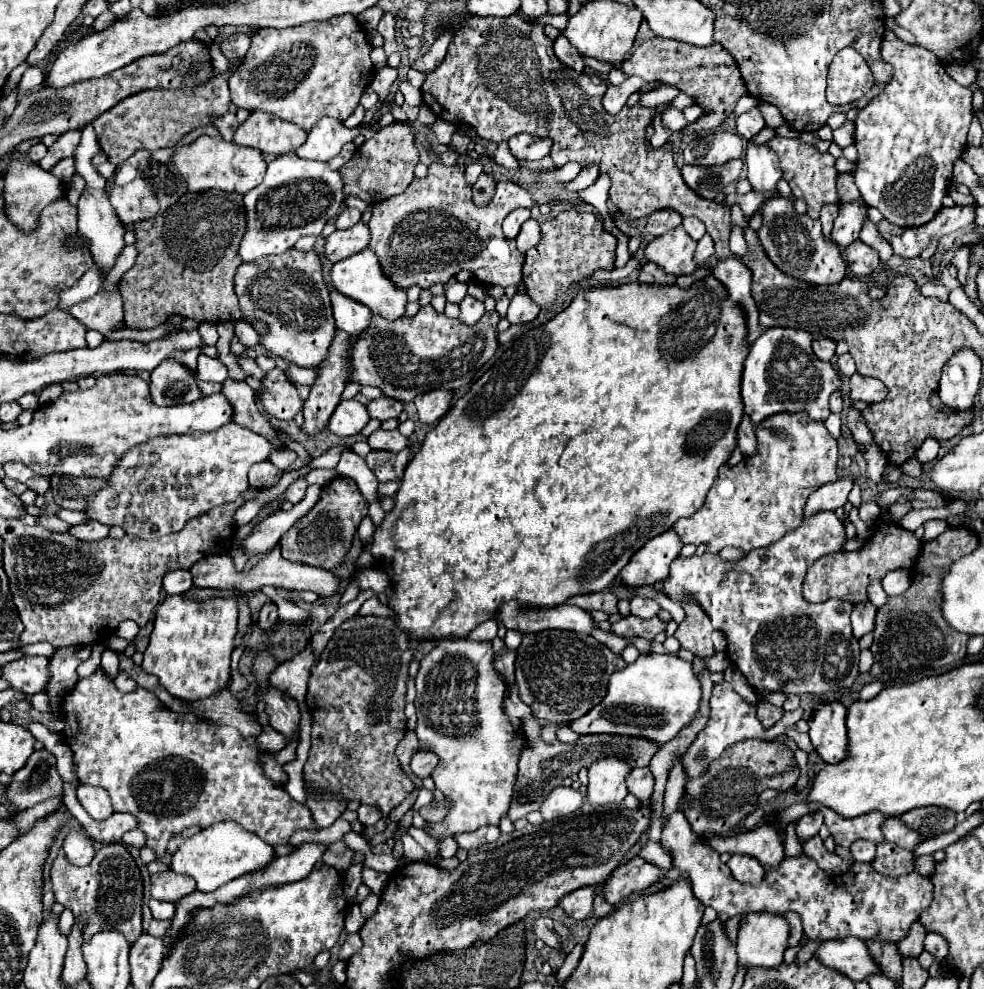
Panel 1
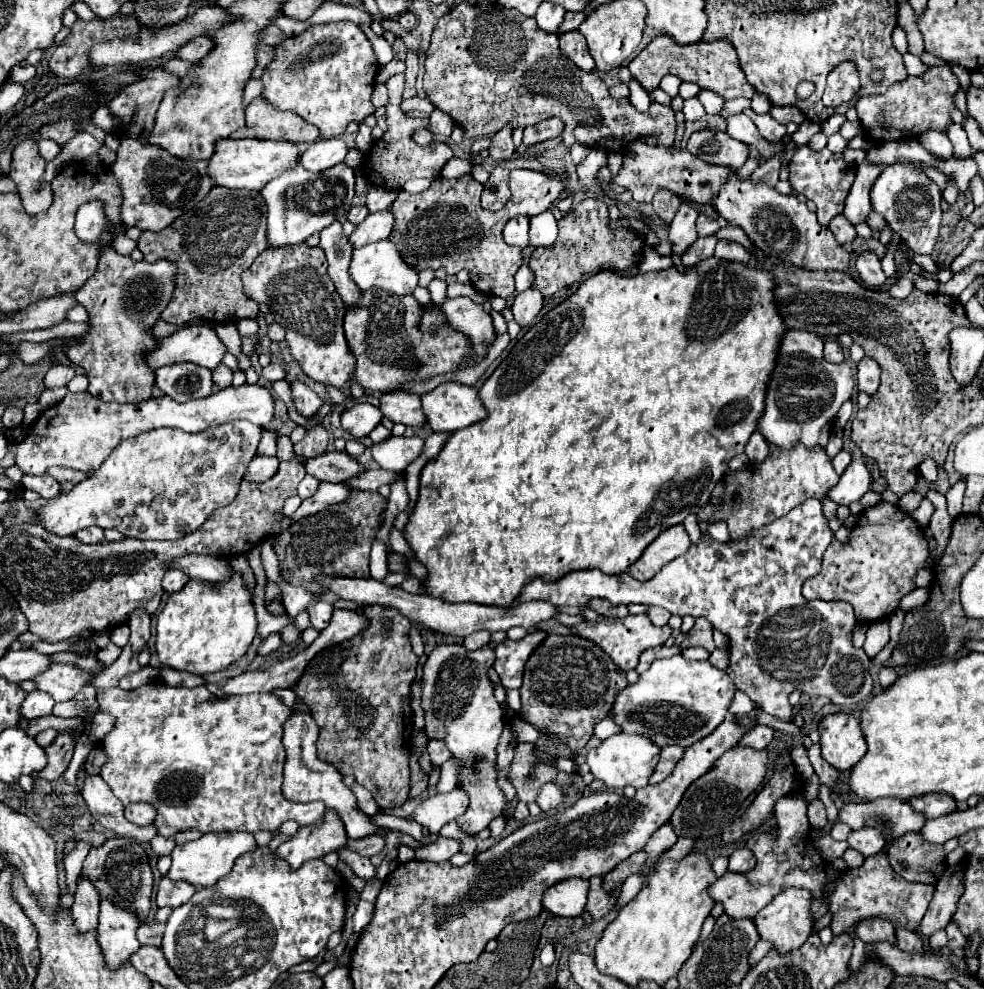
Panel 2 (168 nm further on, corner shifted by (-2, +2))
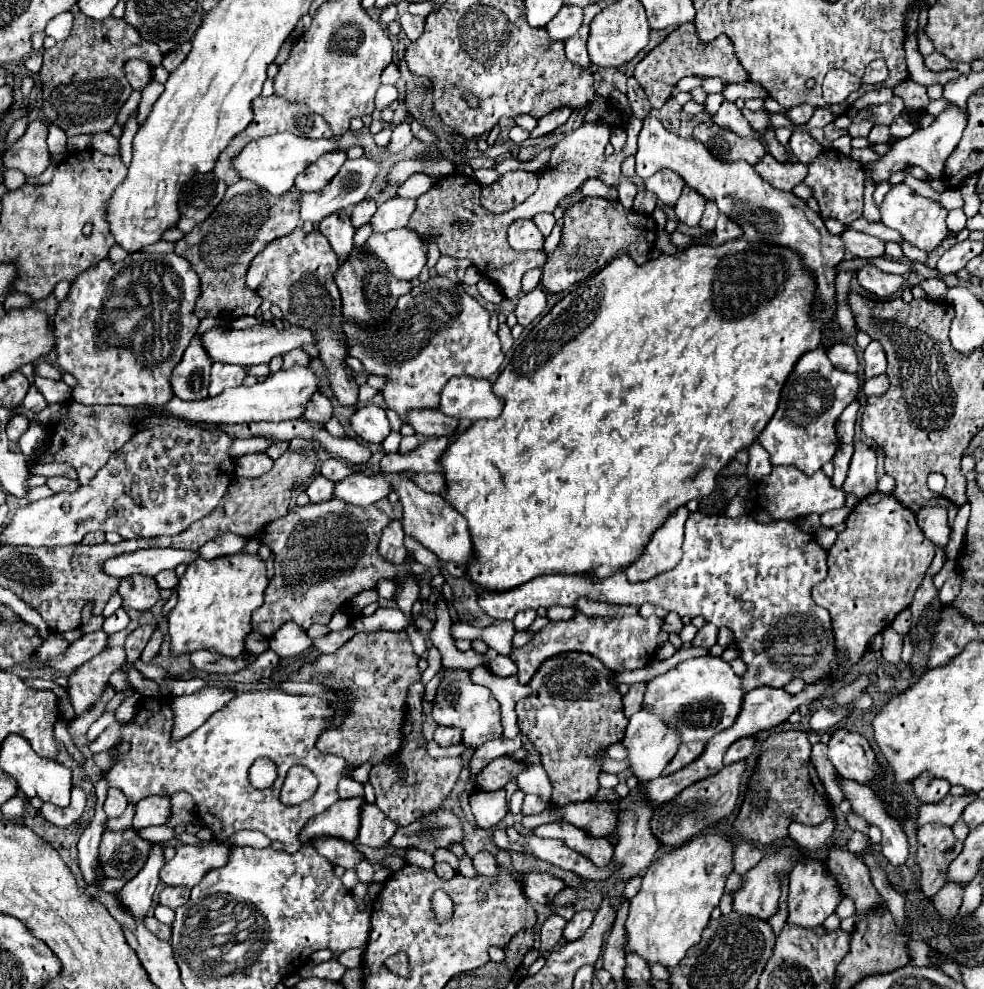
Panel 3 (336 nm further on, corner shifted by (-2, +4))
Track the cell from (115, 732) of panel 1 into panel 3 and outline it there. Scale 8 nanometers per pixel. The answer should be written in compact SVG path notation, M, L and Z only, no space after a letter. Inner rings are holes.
M275 689L239 693L209 717L193 735L173 739L173 709L169 699L145 697L131 719L125 725L109 725L91 745L93 753L107 751L115 743L129 737L129 753L107 771L105 779L109 787L123 791L129 803L137 803L149 795L171 797L185 791L193 797L201 823L211 829L217 841L227 841L231 835L243 829L255 829L265 833L271 841L281 841L287 853L301 847L297 833L305 823L331 807L337 799L337 783L343 777L347 763L337 755L323 755L315 749L317 735L327 727L327 719L333 711L325 699L289 695ZM267 757L277 765L277 779L271 787L259 791L249 785L247 773L255 759ZM293 765L307 765L319 777L319 789L315 801L305 801L297 807L285 807L279 801L279 789Z

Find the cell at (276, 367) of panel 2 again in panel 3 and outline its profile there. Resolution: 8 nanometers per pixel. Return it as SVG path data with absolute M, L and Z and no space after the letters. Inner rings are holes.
M293 349L293 351L283 355L283 369L289 369L293 365L305 365L307 367L307 363L309 363L309 355L301 349Z

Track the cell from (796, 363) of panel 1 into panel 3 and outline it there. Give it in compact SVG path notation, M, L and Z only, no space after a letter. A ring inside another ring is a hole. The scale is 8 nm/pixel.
M819 345L817 349L805 351L799 357L799 361L795 363L793 371L789 373L789 377L787 377L787 381L781 389L781 399L779 399L779 407L777 407L775 415L771 417L771 421L767 423L767 427L759 435L759 443L771 455L771 463L773 465L797 465L805 473L815 473L817 469L821 469L833 457L833 453L839 447L839 439L835 435L835 423L837 423L841 411L851 401L855 401L857 391L859 391L857 375L845 373L845 371L833 367L827 359L827 353L825 353L823 345Z

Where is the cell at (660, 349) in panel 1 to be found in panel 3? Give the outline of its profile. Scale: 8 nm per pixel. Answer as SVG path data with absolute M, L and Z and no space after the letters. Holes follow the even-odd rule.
M733 241L729 243L729 247L711 247L711 245L693 245L687 251L679 251L677 255L661 255L655 261L647 261L643 265L635 265L627 255L625 257L617 257L613 259L605 269L601 269L597 275L593 275L591 279L585 279L583 283L577 285L575 291L567 293L533 329L531 333L527 333L525 341L519 343L519 347L513 353L513 359L507 363L507 367L499 373L499 377L493 381L493 393L505 401L505 407L501 411L501 415L497 419L487 419L487 421L475 421L467 431L463 431L461 435L455 437L455 441L443 451L443 455L439 457L439 465L443 469L445 475L445 501L455 507L469 523L469 533L471 533L471 541L473 541L473 557L469 559L469 563L465 565L465 575L469 579L471 585L475 585L477 589L487 589L487 591L509 591L517 585L523 585L531 579L535 579L537 575L545 575L545 573L579 573L579 575L595 575L597 579L605 579L611 577L615 573L625 571L645 549L647 541L651 539L653 531L657 531L657 527L661 527L665 523L665 519L675 513L679 507L687 505L691 499L703 499L707 495L713 493L715 489L715 479L721 473L721 469L735 457L737 451L747 449L763 431L763 427L769 423L769 419L773 417L777 403L779 403L779 393L781 387L789 375L789 371L793 369L793 363L801 357L801 353L805 353L807 349L813 349L821 343L821 323L817 323L815 319L809 319L809 309L813 305L813 293L815 293L815 281L813 277L805 271L803 263L797 259L797 255L793 255L789 249L785 247L773 247L771 243L749 243L749 241Z

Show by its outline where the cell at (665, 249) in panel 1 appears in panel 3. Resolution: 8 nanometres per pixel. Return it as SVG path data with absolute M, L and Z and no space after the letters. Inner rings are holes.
M683 187L681 197L675 203L675 213L679 223L687 225L687 227L697 227L699 219L705 211L705 199L701 199L701 195L697 195L697 191L693 191L693 187Z

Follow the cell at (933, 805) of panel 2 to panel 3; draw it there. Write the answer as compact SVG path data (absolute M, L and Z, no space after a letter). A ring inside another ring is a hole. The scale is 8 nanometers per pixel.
M925 775L925 779L917 779L917 783L913 783L913 791L917 799L923 803L941 801L949 793L949 789L951 789L949 783L945 783L943 779L933 779L931 775Z

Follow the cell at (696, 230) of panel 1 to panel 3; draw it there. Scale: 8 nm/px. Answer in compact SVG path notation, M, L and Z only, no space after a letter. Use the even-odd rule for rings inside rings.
M707 201L707 207L705 207L705 213L703 213L703 217L701 217L701 223L699 223L699 227L701 227L703 231L713 231L717 217L719 217L717 205L715 205L713 201Z

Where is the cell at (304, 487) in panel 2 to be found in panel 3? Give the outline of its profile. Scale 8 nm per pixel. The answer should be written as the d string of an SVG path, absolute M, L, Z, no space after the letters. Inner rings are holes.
M315 475L313 481L309 483L309 487L305 489L305 493L309 495L311 503L321 503L321 501L329 501L333 497L333 481L325 479L323 475Z

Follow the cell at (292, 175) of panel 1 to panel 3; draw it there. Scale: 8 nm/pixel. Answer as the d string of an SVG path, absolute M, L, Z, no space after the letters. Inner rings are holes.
M367 157L353 159L353 161L347 159L347 161L343 163L343 167L339 169L339 173L337 173L321 191L307 193L307 191L295 189L295 193L297 193L297 197L299 197L299 217L301 217L301 221L319 223L323 217L327 217L327 215L331 215L331 213L351 209L353 205L357 205L359 201L365 199L371 183L373 183L373 179L375 179L375 173L377 173L377 161L367 159Z

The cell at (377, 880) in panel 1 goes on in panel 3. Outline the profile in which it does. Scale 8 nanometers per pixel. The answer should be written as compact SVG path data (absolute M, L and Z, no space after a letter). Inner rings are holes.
M321 839L321 843L313 843L313 847L333 865L341 865L345 869L355 869L357 863L367 859L351 841L343 839Z

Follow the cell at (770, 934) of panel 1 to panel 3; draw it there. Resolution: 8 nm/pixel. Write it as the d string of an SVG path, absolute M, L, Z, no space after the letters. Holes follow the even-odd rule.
M809 859L807 863L797 863L793 871L789 873L789 915L787 915L787 925L803 927L803 929L815 929L819 927L839 905L843 895L839 893L837 881L831 873L825 871L819 859Z

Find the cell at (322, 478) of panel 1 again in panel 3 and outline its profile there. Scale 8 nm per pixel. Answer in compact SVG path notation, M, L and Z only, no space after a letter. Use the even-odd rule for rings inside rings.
M415 473L411 481L413 481L419 489L423 489L423 491L443 493L443 489L445 489L443 475L439 475L439 473Z

